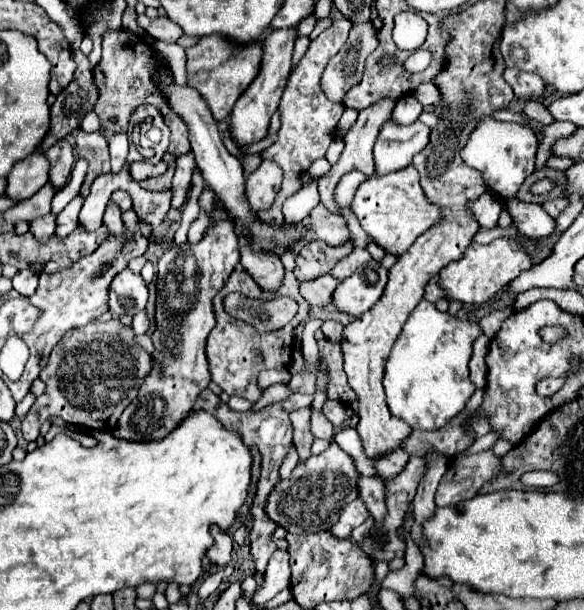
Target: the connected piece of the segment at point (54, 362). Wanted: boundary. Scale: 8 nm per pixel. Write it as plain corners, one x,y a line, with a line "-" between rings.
119,319
73,329
51,351
41,379
45,383
45,393
37,397
21,423
23,439
35,441
43,421
51,415
83,429
113,431
123,409
137,397
137,389
149,371
151,356
135,343
133,329
125,327

